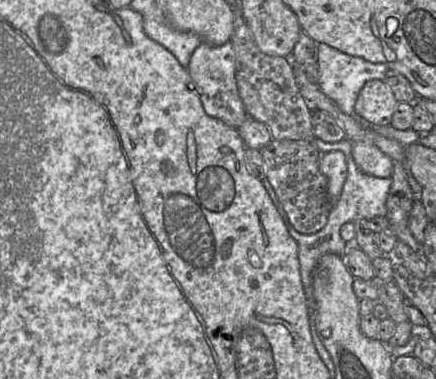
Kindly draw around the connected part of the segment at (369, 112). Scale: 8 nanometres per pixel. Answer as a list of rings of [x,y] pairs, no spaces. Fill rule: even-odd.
[[[373,79],[361,89],[355,111],[372,124],[391,125],[398,103],[391,87],[383,80]]]

